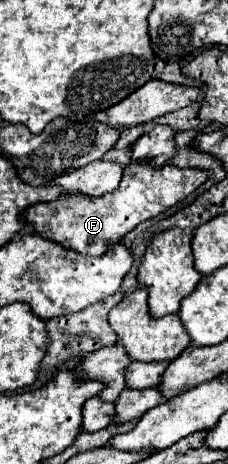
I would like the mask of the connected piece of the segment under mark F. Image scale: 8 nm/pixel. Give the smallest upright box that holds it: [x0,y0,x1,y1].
[23,162,207,256]

